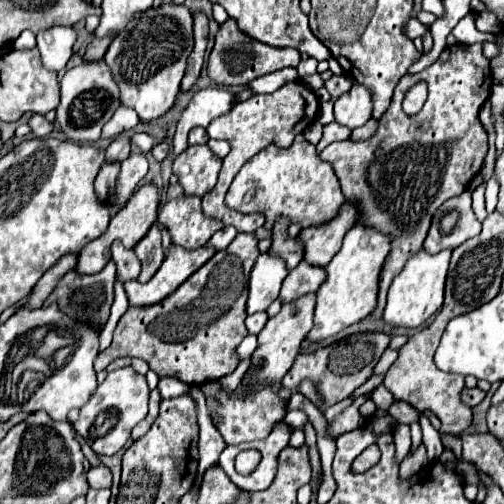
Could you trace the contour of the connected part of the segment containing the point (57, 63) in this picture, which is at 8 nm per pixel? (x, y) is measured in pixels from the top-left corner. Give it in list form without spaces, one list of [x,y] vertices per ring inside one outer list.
[[[49,28],[37,34],[37,48],[41,52],[43,66],[47,70],[59,72],[65,68],[67,60],[73,54],[75,30],[73,28]]]

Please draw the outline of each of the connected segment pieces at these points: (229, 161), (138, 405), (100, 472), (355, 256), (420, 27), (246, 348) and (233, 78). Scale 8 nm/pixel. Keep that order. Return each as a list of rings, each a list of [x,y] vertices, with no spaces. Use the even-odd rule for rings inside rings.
[[[293,80],[293,82],[287,82],[285,86],[281,86],[279,90],[275,90],[273,94],[253,94],[245,102],[235,102],[235,106],[227,114],[213,120],[211,126],[207,128],[209,138],[227,140],[231,150],[223,158],[223,166],[221,166],[215,188],[203,196],[203,204],[201,204],[203,214],[207,214],[209,218],[215,218],[215,220],[221,220],[225,226],[235,226],[239,232],[255,232],[257,228],[261,228],[265,218],[261,214],[245,216],[235,210],[229,210],[223,202],[225,192],[227,192],[233,176],[239,172],[239,168],[249,158],[253,158],[259,150],[263,150],[271,142],[275,142],[277,146],[289,146],[293,142],[293,136],[301,134],[317,118],[317,112],[319,112],[319,98],[311,90],[307,90],[305,84],[301,84],[299,80]]]
[[[125,366],[121,370],[109,372],[105,382],[99,384],[97,392],[91,396],[91,400],[81,408],[79,420],[73,424],[73,428],[91,444],[91,448],[97,454],[111,456],[119,452],[125,442],[131,436],[131,430],[137,422],[141,422],[147,416],[147,404],[149,404],[149,386],[143,374],[135,372],[133,366]]]
[[[101,464],[101,466],[91,468],[91,470],[87,472],[87,480],[89,480],[89,486],[91,486],[91,488],[111,488],[113,476],[111,476],[111,470]]]
[[[355,224],[343,240],[341,250],[335,254],[335,258],[325,266],[327,278],[323,286],[317,290],[317,306],[315,306],[315,326],[307,334],[309,342],[321,342],[329,336],[339,334],[347,326],[367,318],[375,304],[377,304],[377,290],[379,290],[379,272],[383,266],[385,256],[391,250],[391,240],[373,230]]]
[[[411,18],[411,20],[409,20],[409,26],[407,26],[405,30],[409,32],[407,36],[409,36],[411,40],[415,40],[417,36],[423,36],[423,34],[425,34],[425,32],[429,30],[429,26],[425,26],[425,24],[421,24],[421,22],[417,20],[417,18]]]
[[[247,336],[247,338],[241,342],[241,346],[237,346],[239,360],[241,360],[241,362],[247,360],[247,358],[253,354],[255,348],[257,348],[257,336]]]
[[[229,18],[217,30],[215,46],[207,62],[207,74],[213,82],[223,86],[247,86],[251,80],[263,74],[281,70],[285,66],[297,66],[299,62],[301,62],[299,50],[275,50],[273,46],[263,46],[263,42],[255,42],[255,38],[247,38],[247,34],[243,34],[239,26],[235,26],[235,18]]]

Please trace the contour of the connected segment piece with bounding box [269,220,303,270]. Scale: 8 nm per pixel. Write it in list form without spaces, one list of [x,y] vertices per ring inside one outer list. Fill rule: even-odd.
[[[279,220],[275,224],[273,244],[269,248],[269,254],[283,258],[287,264],[287,270],[293,270],[303,260],[303,248],[299,246],[299,242],[295,238],[287,238],[287,234],[285,234],[287,226],[289,226],[287,220]]]

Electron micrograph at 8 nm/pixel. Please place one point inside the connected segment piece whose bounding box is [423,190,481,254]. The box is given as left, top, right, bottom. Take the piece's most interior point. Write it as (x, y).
(454, 222)

